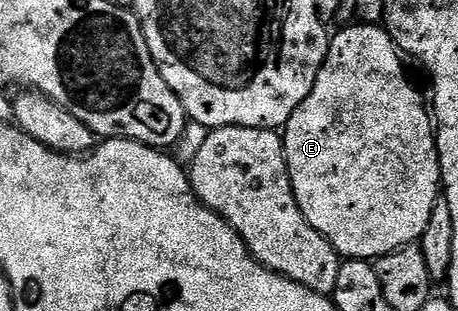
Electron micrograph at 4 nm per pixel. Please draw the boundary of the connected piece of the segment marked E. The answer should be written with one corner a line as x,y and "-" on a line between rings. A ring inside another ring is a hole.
351,24
343,25
338,31
340,31
339,34
335,33
331,37
328,56
316,76
316,84
312,84
312,92
287,120
282,134
282,143
292,188
296,196
296,204
300,204
300,212
304,212
304,220
308,220
308,224
312,224
312,228
316,228
316,232
320,232
320,236
324,236
328,240
328,244
332,244
334,251
343,259
377,260
383,258
385,254
391,254
394,250
415,245
428,228
428,220
432,220
434,205
439,202
442,190
442,169
438,163
436,122
427,103
426,106
422,103
417,88
410,83
410,78
406,75
405,68
402,67
403,55
396,43
391,40
386,29
378,24

